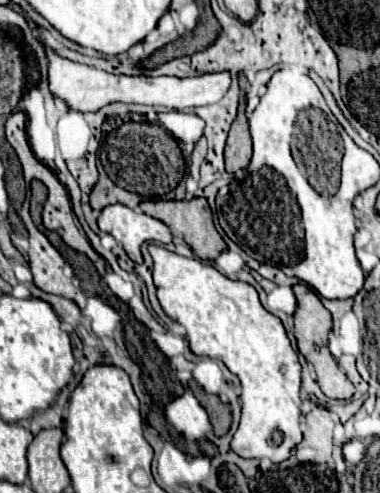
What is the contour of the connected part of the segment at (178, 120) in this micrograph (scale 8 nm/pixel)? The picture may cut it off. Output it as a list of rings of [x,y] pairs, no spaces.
[[[165,112],[159,114],[159,122],[183,144],[195,144],[203,136],[205,122],[195,114],[185,112]]]

